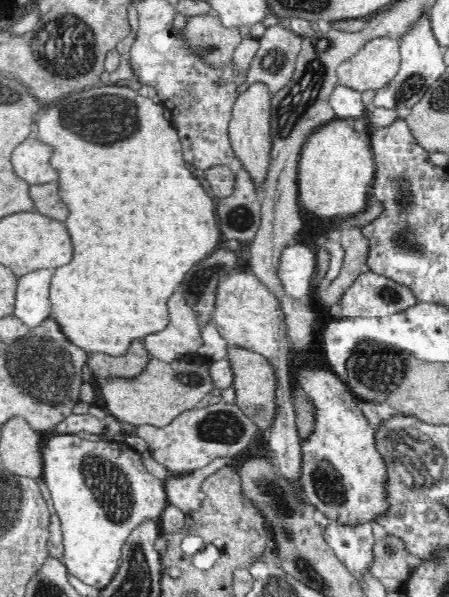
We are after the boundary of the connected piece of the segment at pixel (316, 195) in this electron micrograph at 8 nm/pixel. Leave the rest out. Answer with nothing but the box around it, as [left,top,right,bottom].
[298,117,374,222]

